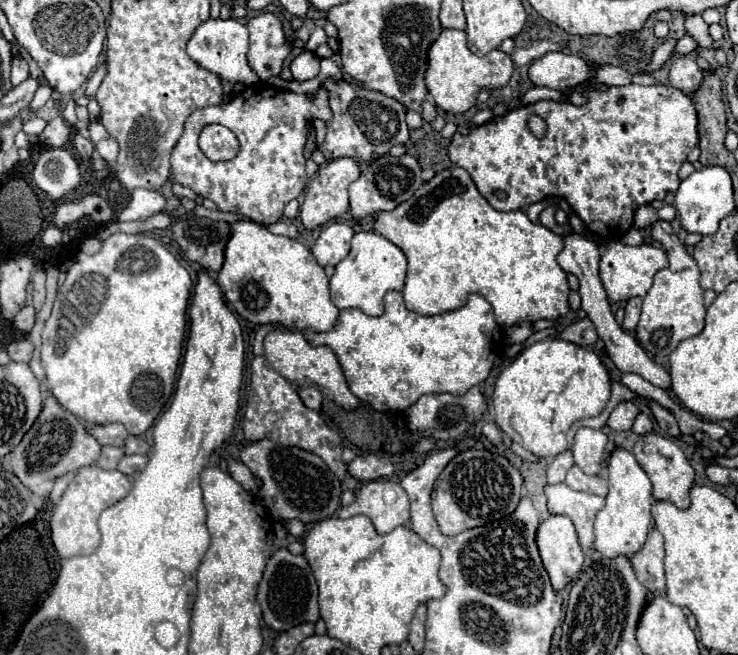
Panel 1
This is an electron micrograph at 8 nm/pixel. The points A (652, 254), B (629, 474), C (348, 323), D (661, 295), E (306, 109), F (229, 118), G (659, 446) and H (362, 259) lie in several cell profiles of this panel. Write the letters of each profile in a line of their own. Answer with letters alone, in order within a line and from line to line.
A
B
C
D
E F
G
H

